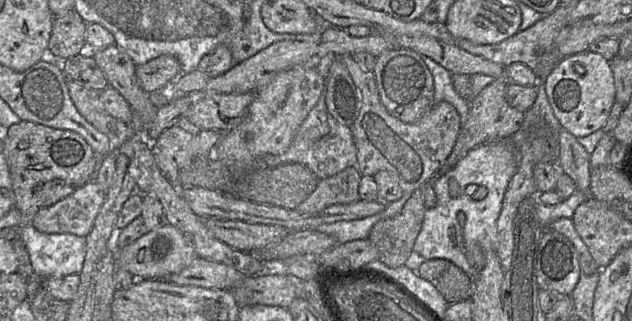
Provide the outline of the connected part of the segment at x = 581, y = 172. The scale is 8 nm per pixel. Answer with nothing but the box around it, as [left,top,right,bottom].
[556,128,590,192]

